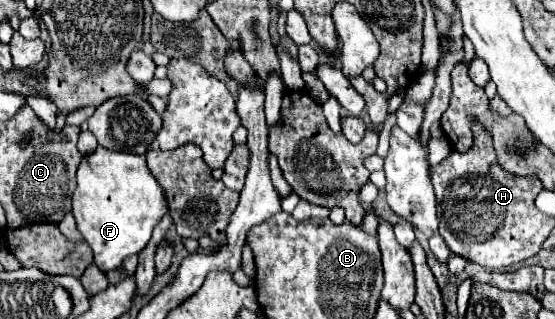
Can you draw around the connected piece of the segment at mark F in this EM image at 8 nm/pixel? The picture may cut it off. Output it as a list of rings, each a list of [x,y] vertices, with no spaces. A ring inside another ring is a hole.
[[[102,146],[82,158],[76,178],[78,186],[72,194],[72,214],[78,230],[94,250],[94,264],[104,272],[116,270],[124,258],[142,252],[150,242],[152,230],[168,212],[164,190],[150,174],[146,156],[104,150]]]

